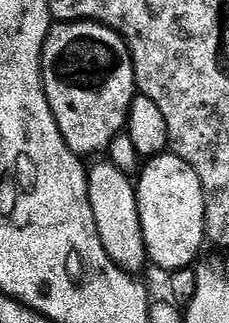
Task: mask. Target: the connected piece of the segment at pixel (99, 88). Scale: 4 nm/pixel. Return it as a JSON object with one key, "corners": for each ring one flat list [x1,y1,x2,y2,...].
{"corners":[[70,22,53,25,44,42,44,91,66,144,78,156,104,150,127,127,132,100,138,91,135,68,127,44,116,31,98,22]]}

